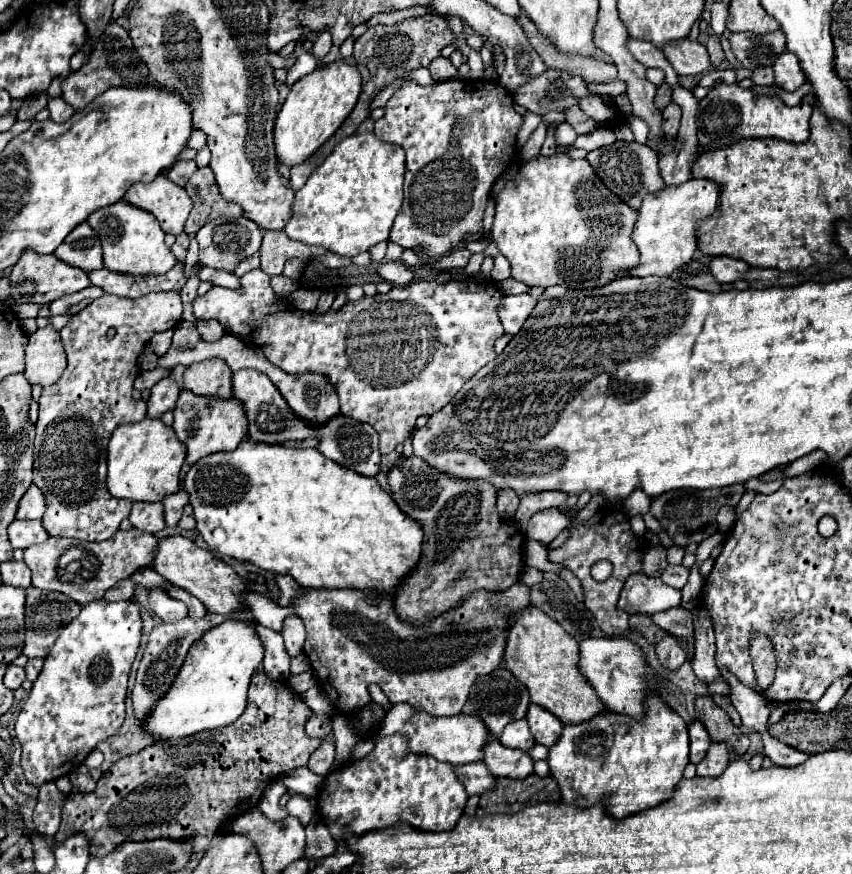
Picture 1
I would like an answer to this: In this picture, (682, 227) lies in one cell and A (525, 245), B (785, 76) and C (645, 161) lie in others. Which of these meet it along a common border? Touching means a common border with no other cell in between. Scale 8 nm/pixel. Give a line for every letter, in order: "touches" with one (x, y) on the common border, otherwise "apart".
A: touches (634, 243)
B: apart
C: touches (649, 193)

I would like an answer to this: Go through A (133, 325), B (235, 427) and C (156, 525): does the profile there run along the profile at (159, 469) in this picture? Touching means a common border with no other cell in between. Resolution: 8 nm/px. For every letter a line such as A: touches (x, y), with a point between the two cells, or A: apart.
A: touches (106, 461)
B: touches (181, 441)
C: touches (147, 501)

